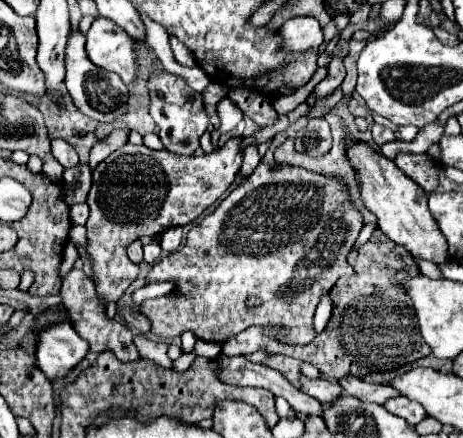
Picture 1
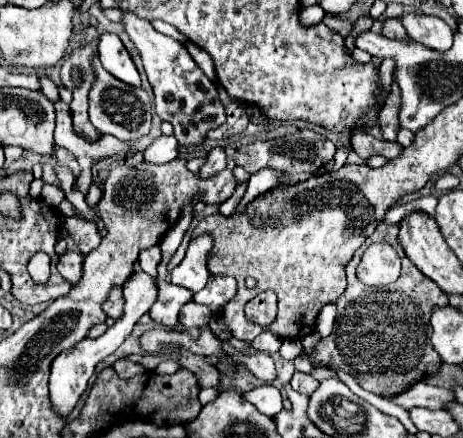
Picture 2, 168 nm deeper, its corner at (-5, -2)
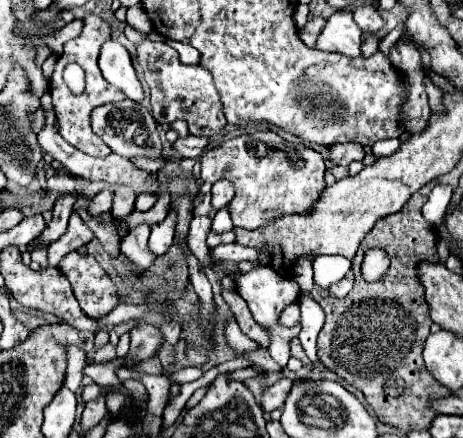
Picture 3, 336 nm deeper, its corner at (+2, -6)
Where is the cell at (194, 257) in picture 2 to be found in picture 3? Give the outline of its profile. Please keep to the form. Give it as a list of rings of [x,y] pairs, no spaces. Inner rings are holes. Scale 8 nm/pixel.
[[[228,208],[218,210],[218,212],[216,212],[216,216],[214,216],[214,222],[212,222],[212,226],[210,226],[210,232],[224,234],[224,232],[234,230],[234,224],[232,224],[232,220],[230,220],[230,218],[232,218],[232,216],[230,216]]]

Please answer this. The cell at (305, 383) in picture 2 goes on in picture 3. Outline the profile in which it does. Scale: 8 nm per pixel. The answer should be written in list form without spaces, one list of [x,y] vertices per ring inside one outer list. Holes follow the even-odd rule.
[[[280,378],[276,384],[268,386],[262,394],[262,410],[264,412],[272,412],[276,408],[284,406],[284,400],[288,398],[288,392],[292,388],[292,380],[290,378]]]

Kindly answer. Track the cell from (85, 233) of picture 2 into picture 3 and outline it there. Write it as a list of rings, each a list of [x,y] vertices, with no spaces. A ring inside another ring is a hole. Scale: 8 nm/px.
[[[70,252],[60,262],[60,272],[70,280],[74,296],[86,316],[102,318],[120,304],[112,278],[102,270],[94,256]]]

